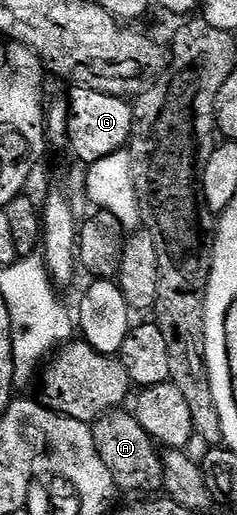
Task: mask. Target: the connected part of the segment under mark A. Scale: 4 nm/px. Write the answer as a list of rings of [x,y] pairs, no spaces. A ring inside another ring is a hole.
[[[113,411],[103,413],[91,426],[94,447],[106,463],[112,476],[112,484],[117,490],[125,489],[132,495],[156,495],[164,488],[162,475],[162,455],[148,432],[138,423],[131,412]],[[157,492],[157,493],[156,493]]]

